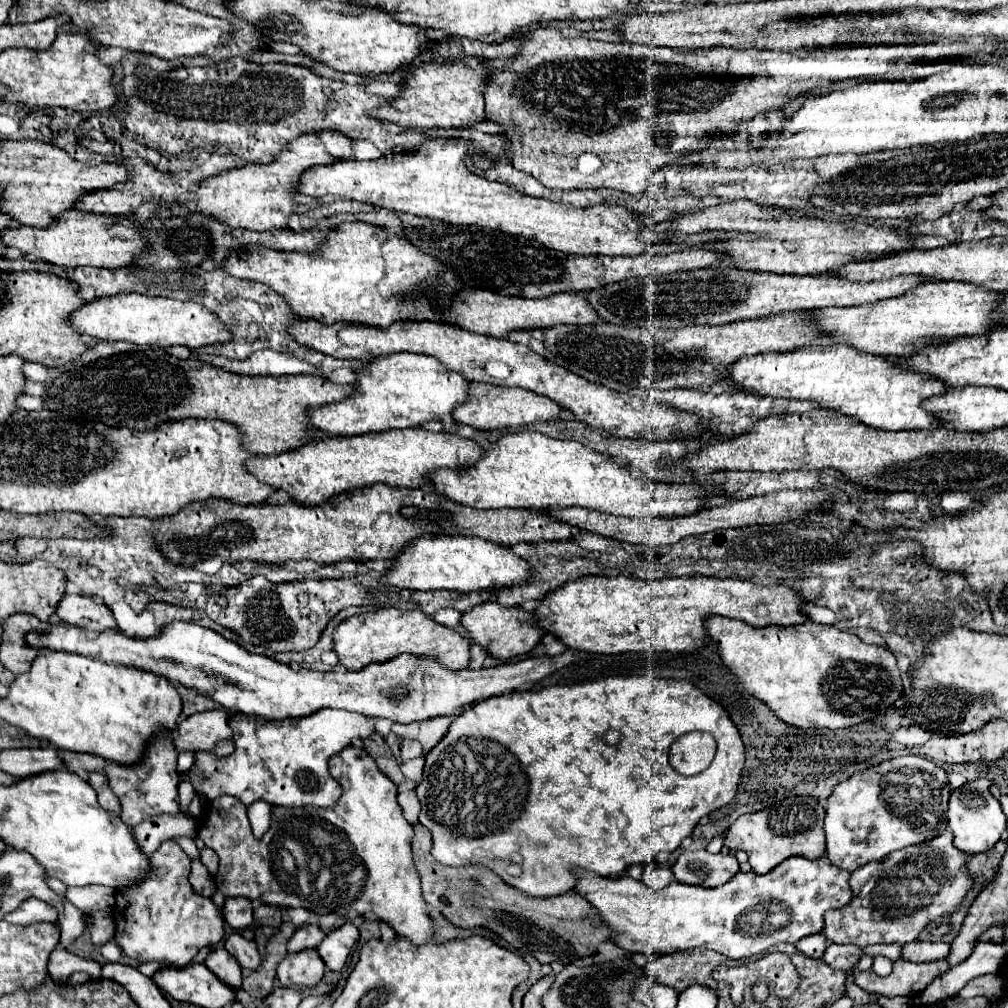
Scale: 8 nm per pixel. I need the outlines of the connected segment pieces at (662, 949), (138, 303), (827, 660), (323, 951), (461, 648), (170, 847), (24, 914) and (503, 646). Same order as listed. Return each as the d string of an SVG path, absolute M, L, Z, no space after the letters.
M823 855L819 859L803 859L803 857L791 857L783 861L775 871L769 871L767 875L757 875L753 871L749 873L737 873L733 879L729 879L723 887L715 889L703 889L703 887L691 887L683 885L679 881L673 881L661 891L651 891L643 881L631 879L629 875L615 879L605 879L599 875L591 875L585 871L579 871L579 883L575 891L583 895L587 901L591 901L593 907L599 909L601 919L617 931L613 937L613 943L619 947L633 951L633 953L673 953L679 949L713 949L717 953L723 953L731 959L743 959L751 955L759 955L765 949L779 945L779 943L797 943L799 939L819 933L823 929L823 915L829 909L845 907L851 899L851 887L849 887L849 871L841 871Z
M119 293L113 297L101 297L89 301L79 311L73 313L71 323L79 333L103 339L103 341L129 341L135 345L151 347L173 347L185 345L197 349L203 345L227 343L233 333L219 321L213 311L193 301L177 301L169 297L147 297L141 293Z
M711 615L705 623L707 631L709 631L709 637L711 641L717 645L717 653L721 655L723 663L727 663L727 667L731 667L731 671L739 677L739 681L743 683L743 687L755 695L757 699L765 701L771 711L775 711L781 719L785 719L789 725L795 725L795 727L801 727L801 729L843 729L843 727L853 727L853 725L859 725L859 723L865 723L865 721L871 721L875 719L881 711L889 709L901 695L903 695L903 673L899 671L897 667L897 657L887 649L887 647L881 647L881 645L867 645L865 641L861 641L857 635L853 633L847 633L847 631L839 631L837 627L833 625L821 625L821 623L813 623L813 621L805 621L801 625L793 625L793 627L775 627L775 625L769 625L769 627L763 627L763 629L757 629L757 627L751 627L739 619L727 619L727 617L719 617L719 615Z
M345 923L339 929L331 931L323 943L317 947L317 953L321 955L321 959L325 961L325 965L333 971L341 971L341 967L345 965L353 945L359 939L359 931L355 925Z
M381 607L375 611L349 617L337 627L333 649L339 655L339 663L345 665L349 671L359 671L369 663L391 661L401 653L431 655L443 659L447 667L455 667L455 669L467 669L471 661L471 641L459 635L455 629L433 621L431 615L419 609L401 611L395 607Z
M169 839L161 843L151 855L151 863L151 875L147 875L143 883L121 891L123 899L117 899L113 907L115 939L121 949L137 961L169 961L175 967L185 967L199 949L223 939L223 917L211 899L191 889L191 859L177 841Z
M25 899L15 911L5 915L5 919L17 925L27 925L27 923L37 923L37 921L57 923L59 911L53 905L43 903L41 899Z
M497 601L491 603L481 603L477 607L473 607L471 611L465 611L461 617L463 627L469 631L469 635L483 647L487 647L487 651L501 659L501 661L509 661L513 657L525 655L531 649L535 649L535 645L541 641L541 637L545 635L545 629L539 627L539 621L535 619L533 613L527 613L521 607L507 607L501 605Z

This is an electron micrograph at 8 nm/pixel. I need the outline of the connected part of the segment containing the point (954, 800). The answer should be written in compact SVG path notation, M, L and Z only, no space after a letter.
M971 779L961 789L951 791L947 825L953 831L955 847L967 855L977 855L993 847L1007 827L1007 817L1001 809L1001 803L991 795L991 785L993 783L989 779Z

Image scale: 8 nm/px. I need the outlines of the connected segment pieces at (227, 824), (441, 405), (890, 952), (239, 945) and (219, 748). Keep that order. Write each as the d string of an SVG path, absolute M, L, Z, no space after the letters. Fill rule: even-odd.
M349 745L347 749L335 753L331 759L329 759L329 771L331 775L341 783L343 787L343 795L339 799L339 803L333 807L333 809L317 809L317 807L297 807L297 809L285 809L285 807L275 807L275 817L273 817L273 825L271 829L261 837L261 839L255 839L253 831L247 816L247 807L241 803L236 797L229 795L221 795L219 799L211 801L207 805L207 811L199 823L199 837L203 839L203 843L207 847L211 847L217 855L219 855L219 869L221 873L215 875L215 885L217 889L225 895L225 897L245 897L245 899L259 899L261 903L267 903L267 905L275 905L275 907L305 907L313 913L339 913L343 917L349 917L349 915L361 915L361 917L373 917L373 919L379 919L383 923L389 923L397 935L409 939L413 945L427 945L435 939L435 923L427 911L427 901L423 897L423 889L421 889L421 879L417 875L417 869L413 865L413 853L411 853L411 837L413 837L413 825L403 817L403 809L399 807L397 803L397 787L393 781L389 781L377 767L377 763L367 755L367 751L363 749L357 749L353 745ZM277 845L283 845L285 849L289 849L293 853L293 857L297 859L297 873L295 875L289 875L283 867L281 867L281 861L279 861L279 853L277 853Z
M395 353L369 361L361 371L357 371L355 385L357 385L357 393L353 397L333 405L311 409L311 421L317 429L331 435L365 435L365 433L379 433L389 429L423 427L429 421L437 421L445 415L451 415L457 405L467 403L467 399L471 399L469 379L463 379L463 375L459 375L457 371L447 369L439 359L429 355L417 355L417 353Z
M898 943L893 944L875 944L863 948L863 955L877 956L883 955L889 958L892 962L901 958L902 945Z
M233 933L229 937L225 937L225 949L239 961L239 965L247 971L255 971L255 967L259 967L261 963L261 955L257 951L255 941L247 941L243 939L239 933Z
M233 739L219 741L219 743L213 747L213 755L217 755L217 757L229 757L233 751L235 751L235 743L233 743Z

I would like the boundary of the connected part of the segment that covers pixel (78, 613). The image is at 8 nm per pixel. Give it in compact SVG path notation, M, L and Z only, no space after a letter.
M65 593L57 607L57 617L65 623L85 627L89 631L105 631L111 627L117 627L113 613L109 611L107 605L97 603L89 595L71 595Z

